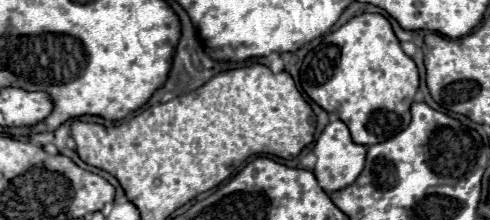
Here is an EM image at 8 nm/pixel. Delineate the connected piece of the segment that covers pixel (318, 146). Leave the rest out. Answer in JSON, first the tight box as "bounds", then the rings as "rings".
{"bounds":[312,120,366,194],"rings":[[[334,120],[334,122],[330,122],[330,124],[324,128],[324,132],[322,132],[320,138],[316,140],[312,152],[314,152],[314,156],[316,156],[314,176],[316,176],[320,188],[322,188],[326,194],[332,194],[332,192],[338,192],[338,190],[344,190],[346,186],[350,186],[350,184],[358,178],[358,174],[362,172],[364,160],[366,160],[366,148],[352,142],[346,124],[340,122],[340,120]]]}

